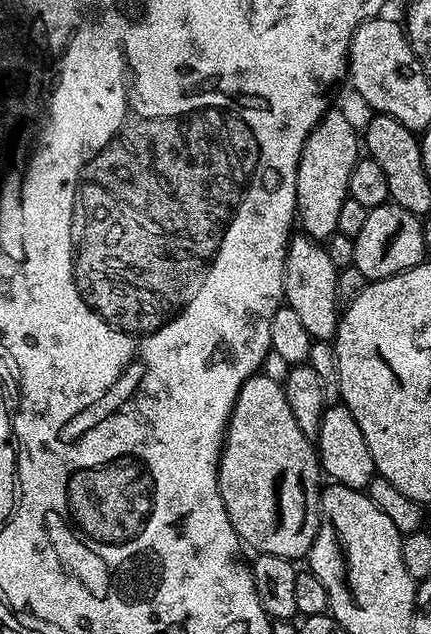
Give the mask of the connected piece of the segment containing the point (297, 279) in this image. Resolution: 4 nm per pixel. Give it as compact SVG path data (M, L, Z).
M298 233L291 238L286 247L286 276L284 285L285 306L296 309L304 329L308 329L311 340L333 340L338 331L340 304L336 293L336 281L339 268L332 265L325 246L319 240L310 238L305 233Z

